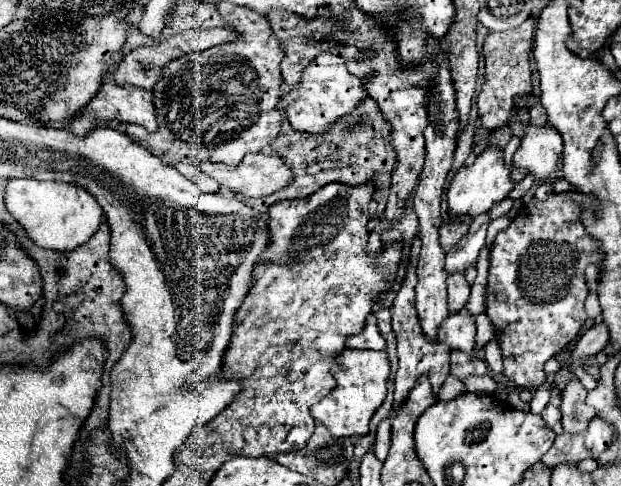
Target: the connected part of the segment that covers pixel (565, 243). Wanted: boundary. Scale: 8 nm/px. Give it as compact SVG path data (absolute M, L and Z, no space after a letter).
M577 192L553 194L549 200L541 202L533 198L513 220L501 230L491 248L491 268L487 276L487 316L497 330L497 340L503 350L503 374L517 386L537 388L545 382L543 364L561 352L583 328L587 314L583 302L589 294L585 284L585 268L593 262L601 262L605 254L599 250L599 240L589 236L585 224L581 222L583 206L593 204L591 196L581 196Z

